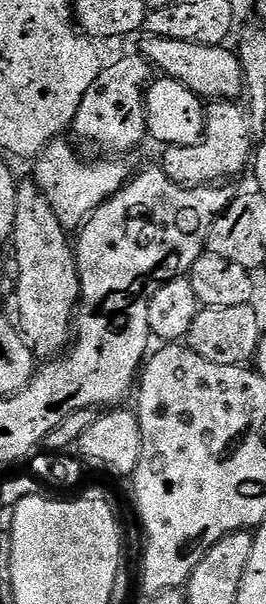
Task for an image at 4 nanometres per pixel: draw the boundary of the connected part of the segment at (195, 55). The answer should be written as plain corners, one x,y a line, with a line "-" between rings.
149,37
142,50
143,57
163,77
172,78
178,84
190,88
202,100
236,100
245,93
244,73
240,71
240,60
224,46
203,46
182,40
166,40

